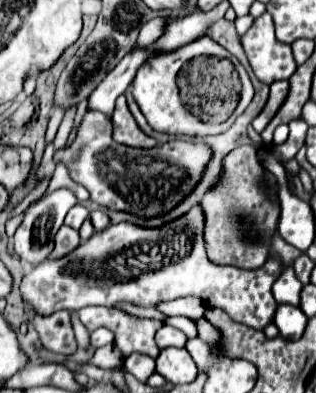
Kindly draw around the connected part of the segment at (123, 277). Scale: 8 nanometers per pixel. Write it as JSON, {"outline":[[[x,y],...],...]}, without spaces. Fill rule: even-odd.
{"outline":[[[195,207],[189,211],[185,225],[165,225],[161,229],[141,229],[131,223],[109,225],[63,259],[43,261],[25,275],[21,281],[23,305],[47,317],[63,309],[79,311],[87,305],[111,307],[119,301],[155,307],[161,301],[195,295],[201,297],[205,305],[221,307],[233,321],[263,329],[273,321],[277,309],[271,285],[283,269],[281,261],[271,257],[269,263],[253,271],[213,265],[203,247],[203,223],[205,217],[201,209]]]}

